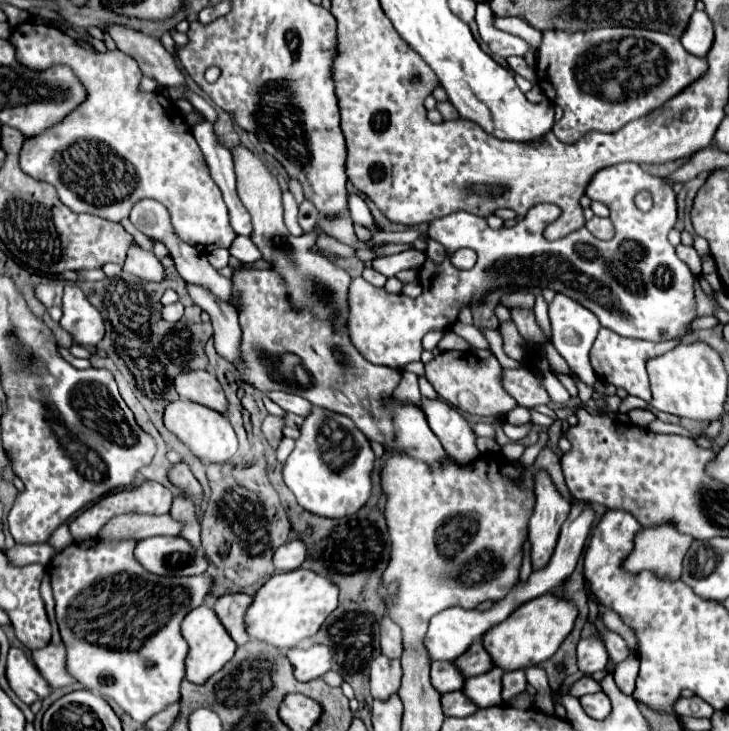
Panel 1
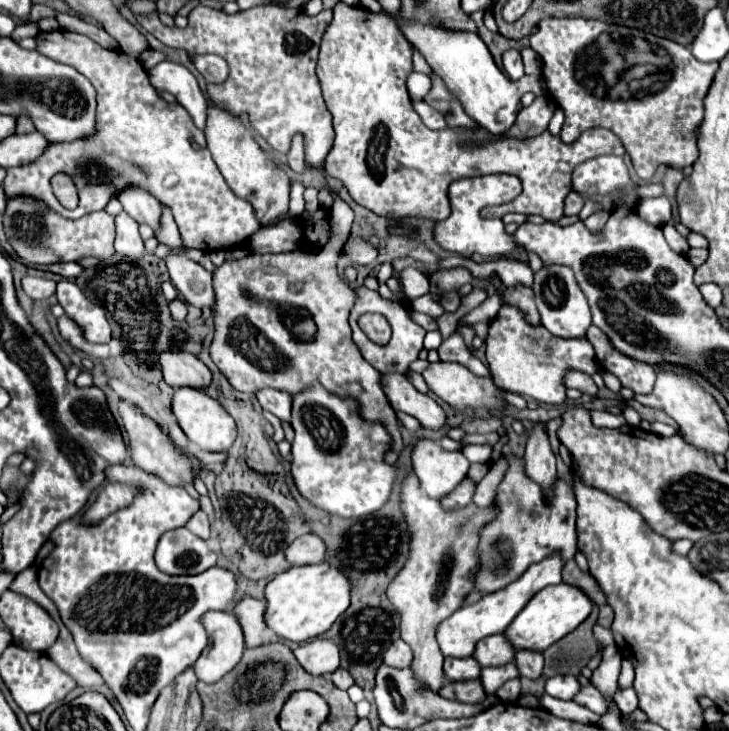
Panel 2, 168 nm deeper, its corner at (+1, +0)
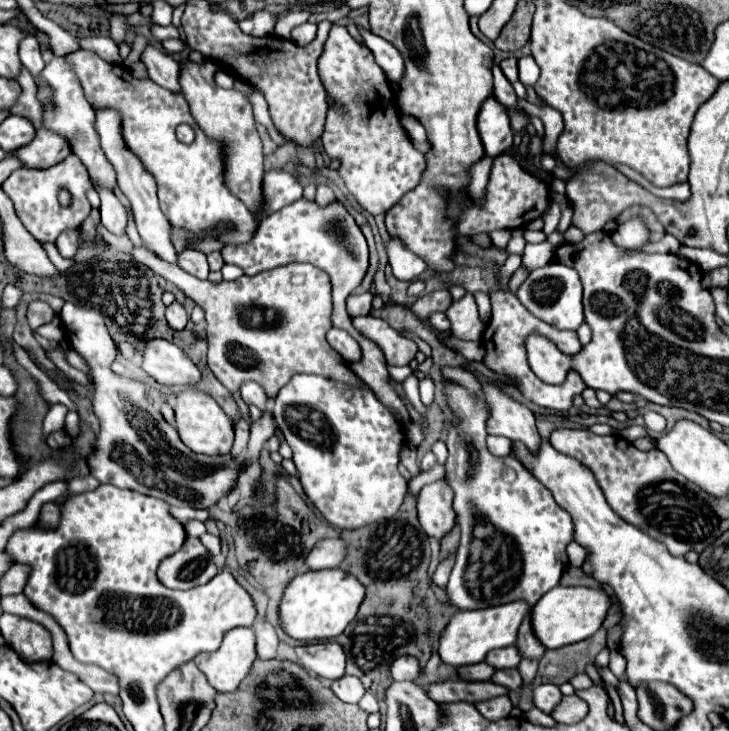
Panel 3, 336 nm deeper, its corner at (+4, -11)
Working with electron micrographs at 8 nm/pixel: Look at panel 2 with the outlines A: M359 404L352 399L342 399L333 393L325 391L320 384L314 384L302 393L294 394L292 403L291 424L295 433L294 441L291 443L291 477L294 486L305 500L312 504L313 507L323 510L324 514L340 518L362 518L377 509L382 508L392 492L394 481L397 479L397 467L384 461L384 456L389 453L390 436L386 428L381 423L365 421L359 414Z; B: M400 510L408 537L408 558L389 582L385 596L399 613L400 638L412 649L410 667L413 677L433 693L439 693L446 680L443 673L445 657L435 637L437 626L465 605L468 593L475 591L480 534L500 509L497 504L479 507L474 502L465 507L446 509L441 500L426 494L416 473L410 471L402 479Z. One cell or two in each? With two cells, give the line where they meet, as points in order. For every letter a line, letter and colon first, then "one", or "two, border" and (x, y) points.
A: one
B: one

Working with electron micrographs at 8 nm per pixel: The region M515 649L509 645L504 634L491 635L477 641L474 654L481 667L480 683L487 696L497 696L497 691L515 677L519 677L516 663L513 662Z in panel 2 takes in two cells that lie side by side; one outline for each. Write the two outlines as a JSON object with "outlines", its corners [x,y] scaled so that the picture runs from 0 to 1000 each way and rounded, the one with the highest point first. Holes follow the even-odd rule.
{"outlines":[[[[691,867],[674,869],[654,877],[650,895],[660,914],[689,912],[704,906],[706,888],[698,882]]],[[[701,906],[689,912],[660,914],[657,930],[668,952],[682,952],[683,943],[706,926],[712,926],[711,914]]]]}

